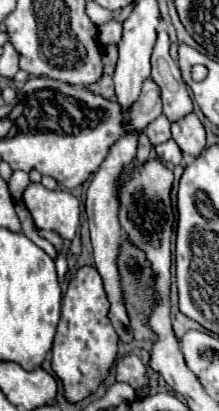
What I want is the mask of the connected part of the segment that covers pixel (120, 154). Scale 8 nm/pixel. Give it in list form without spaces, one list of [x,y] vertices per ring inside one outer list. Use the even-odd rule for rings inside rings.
[[[127,134],[125,138],[121,138],[113,150],[109,152],[109,158],[101,164],[101,170],[97,170],[97,174],[93,176],[89,190],[87,190],[87,220],[89,220],[89,230],[91,230],[91,244],[93,244],[93,256],[95,256],[95,268],[103,278],[103,286],[107,292],[107,300],[109,300],[109,320],[119,336],[121,342],[133,342],[133,330],[129,324],[129,316],[125,310],[125,302],[123,302],[123,288],[121,288],[121,274],[117,268],[117,258],[121,252],[121,244],[123,244],[123,232],[121,226],[117,222],[117,178],[121,178],[123,170],[133,162],[137,154],[137,136],[135,134]]]

